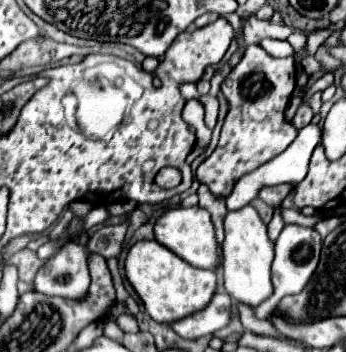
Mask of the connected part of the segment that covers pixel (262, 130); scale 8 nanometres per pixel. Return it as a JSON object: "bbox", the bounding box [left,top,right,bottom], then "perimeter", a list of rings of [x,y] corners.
{"bbox":[198,46,298,198],"perimeter":[[[248,46],[240,64],[222,82],[222,94],[226,96],[230,110],[222,126],[218,148],[200,164],[198,180],[210,188],[214,196],[226,198],[232,192],[240,176],[260,168],[296,138],[298,130],[284,118],[284,104],[296,88],[296,62],[294,58],[274,58],[260,46]]]}

